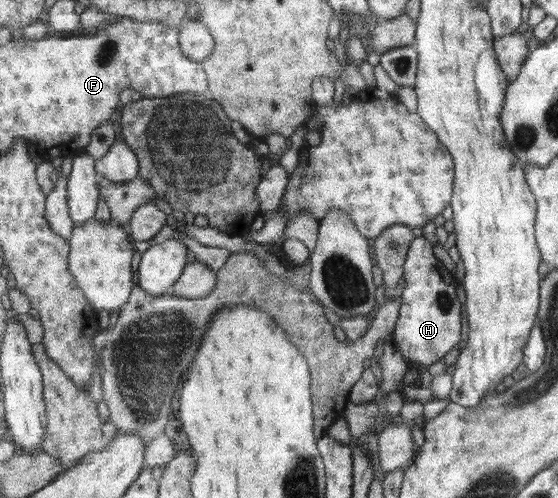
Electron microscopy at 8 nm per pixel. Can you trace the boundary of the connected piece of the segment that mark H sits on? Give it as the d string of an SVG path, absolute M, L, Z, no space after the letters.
M423 236L413 239L408 247L408 258L405 260L405 290L402 294L400 317L395 325L394 343L401 351L405 362L410 367L426 370L430 364L441 360L459 342L459 302L451 284L451 274L441 266L439 260L431 254L431 243Z

